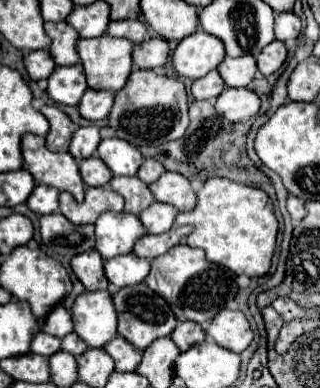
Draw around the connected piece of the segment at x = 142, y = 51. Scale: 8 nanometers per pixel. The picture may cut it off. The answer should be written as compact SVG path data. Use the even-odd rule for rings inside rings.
M156 37L156 39L146 39L140 45L134 45L134 65L138 69L158 69L164 67L170 57L170 45L166 39Z

